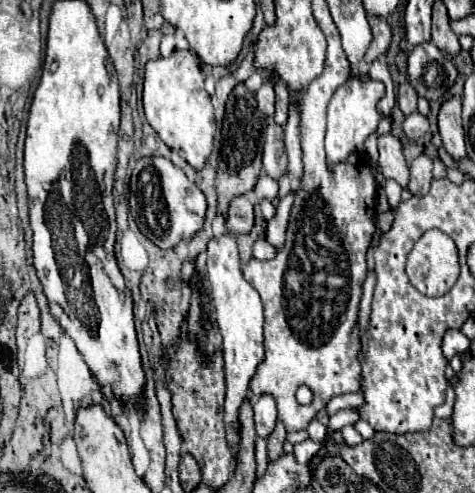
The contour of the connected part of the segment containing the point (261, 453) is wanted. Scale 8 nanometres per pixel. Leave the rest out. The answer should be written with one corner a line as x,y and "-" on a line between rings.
262,437
256,439
256,463
258,463
256,475
262,477
264,471
266,471
266,463
268,463
268,459
266,459
266,439
262,439

